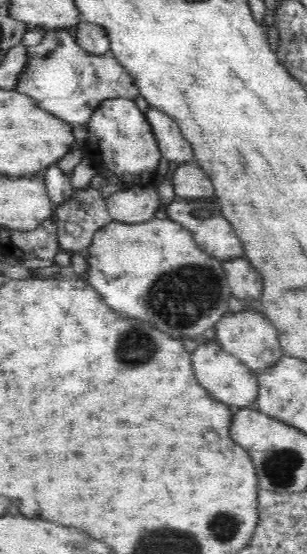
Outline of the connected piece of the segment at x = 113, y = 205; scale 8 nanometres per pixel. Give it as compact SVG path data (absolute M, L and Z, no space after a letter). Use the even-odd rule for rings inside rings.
M157 186L132 191L121 187L117 192L105 197L105 210L112 220L135 224L154 218L158 211Z

